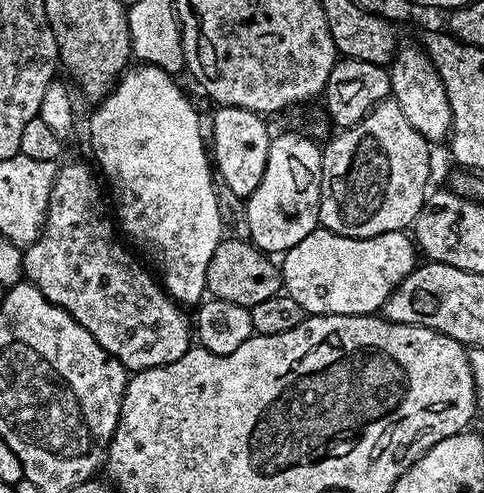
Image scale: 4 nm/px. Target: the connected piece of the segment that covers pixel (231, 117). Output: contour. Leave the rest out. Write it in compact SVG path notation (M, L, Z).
M219 106L212 117L212 133L210 129L210 155L214 167L220 172L226 184L236 195L247 199L254 191L258 191L258 183L262 183L262 175L266 175L266 159L270 155L270 143L273 134L268 133L268 125L263 116L242 107Z

